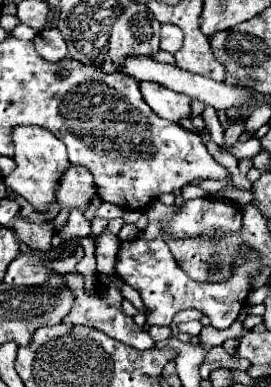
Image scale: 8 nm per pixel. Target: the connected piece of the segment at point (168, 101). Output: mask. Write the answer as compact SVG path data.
M142 81L140 91L144 101L160 115L162 119L168 121L178 121L182 117L190 117L190 99L182 93L174 93L158 83Z

